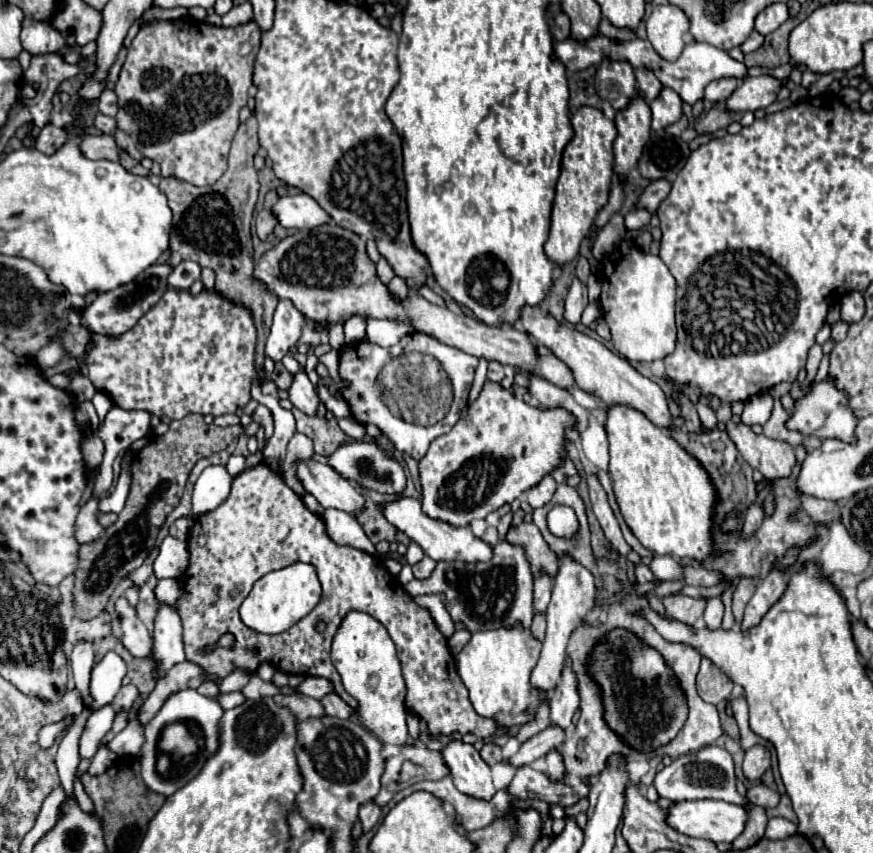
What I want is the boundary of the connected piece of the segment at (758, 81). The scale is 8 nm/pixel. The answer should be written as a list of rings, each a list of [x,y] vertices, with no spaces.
[[[759,75],[759,77],[747,77],[741,81],[741,85],[733,91],[733,95],[727,99],[725,107],[729,111],[757,111],[769,107],[777,93],[781,91],[783,81],[771,75]]]

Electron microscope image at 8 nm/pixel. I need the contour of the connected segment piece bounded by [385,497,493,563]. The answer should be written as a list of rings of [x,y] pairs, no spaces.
[[[399,497],[391,503],[385,505],[385,517],[389,523],[393,523],[399,531],[403,531],[411,541],[415,541],[417,545],[421,545],[421,549],[435,561],[463,561],[463,563],[477,563],[477,561],[489,561],[493,557],[493,547],[489,543],[485,543],[483,539],[475,537],[471,533],[471,529],[461,527],[455,529],[449,523],[437,521],[427,517],[421,511],[421,503],[417,499],[411,497]]]

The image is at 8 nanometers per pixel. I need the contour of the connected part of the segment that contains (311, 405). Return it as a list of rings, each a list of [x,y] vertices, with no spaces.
[[[297,373],[293,377],[293,385],[289,389],[289,401],[305,415],[313,417],[317,415],[317,407],[319,407],[319,395],[313,387],[313,383],[309,381],[309,377],[305,373]]]

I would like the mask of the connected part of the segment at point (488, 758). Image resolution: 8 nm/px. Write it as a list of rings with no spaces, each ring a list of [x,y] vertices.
[[[491,743],[483,745],[483,749],[481,749],[481,757],[483,757],[483,761],[485,761],[487,765],[495,765],[495,763],[503,761],[501,749],[499,749],[497,745],[491,745]]]

